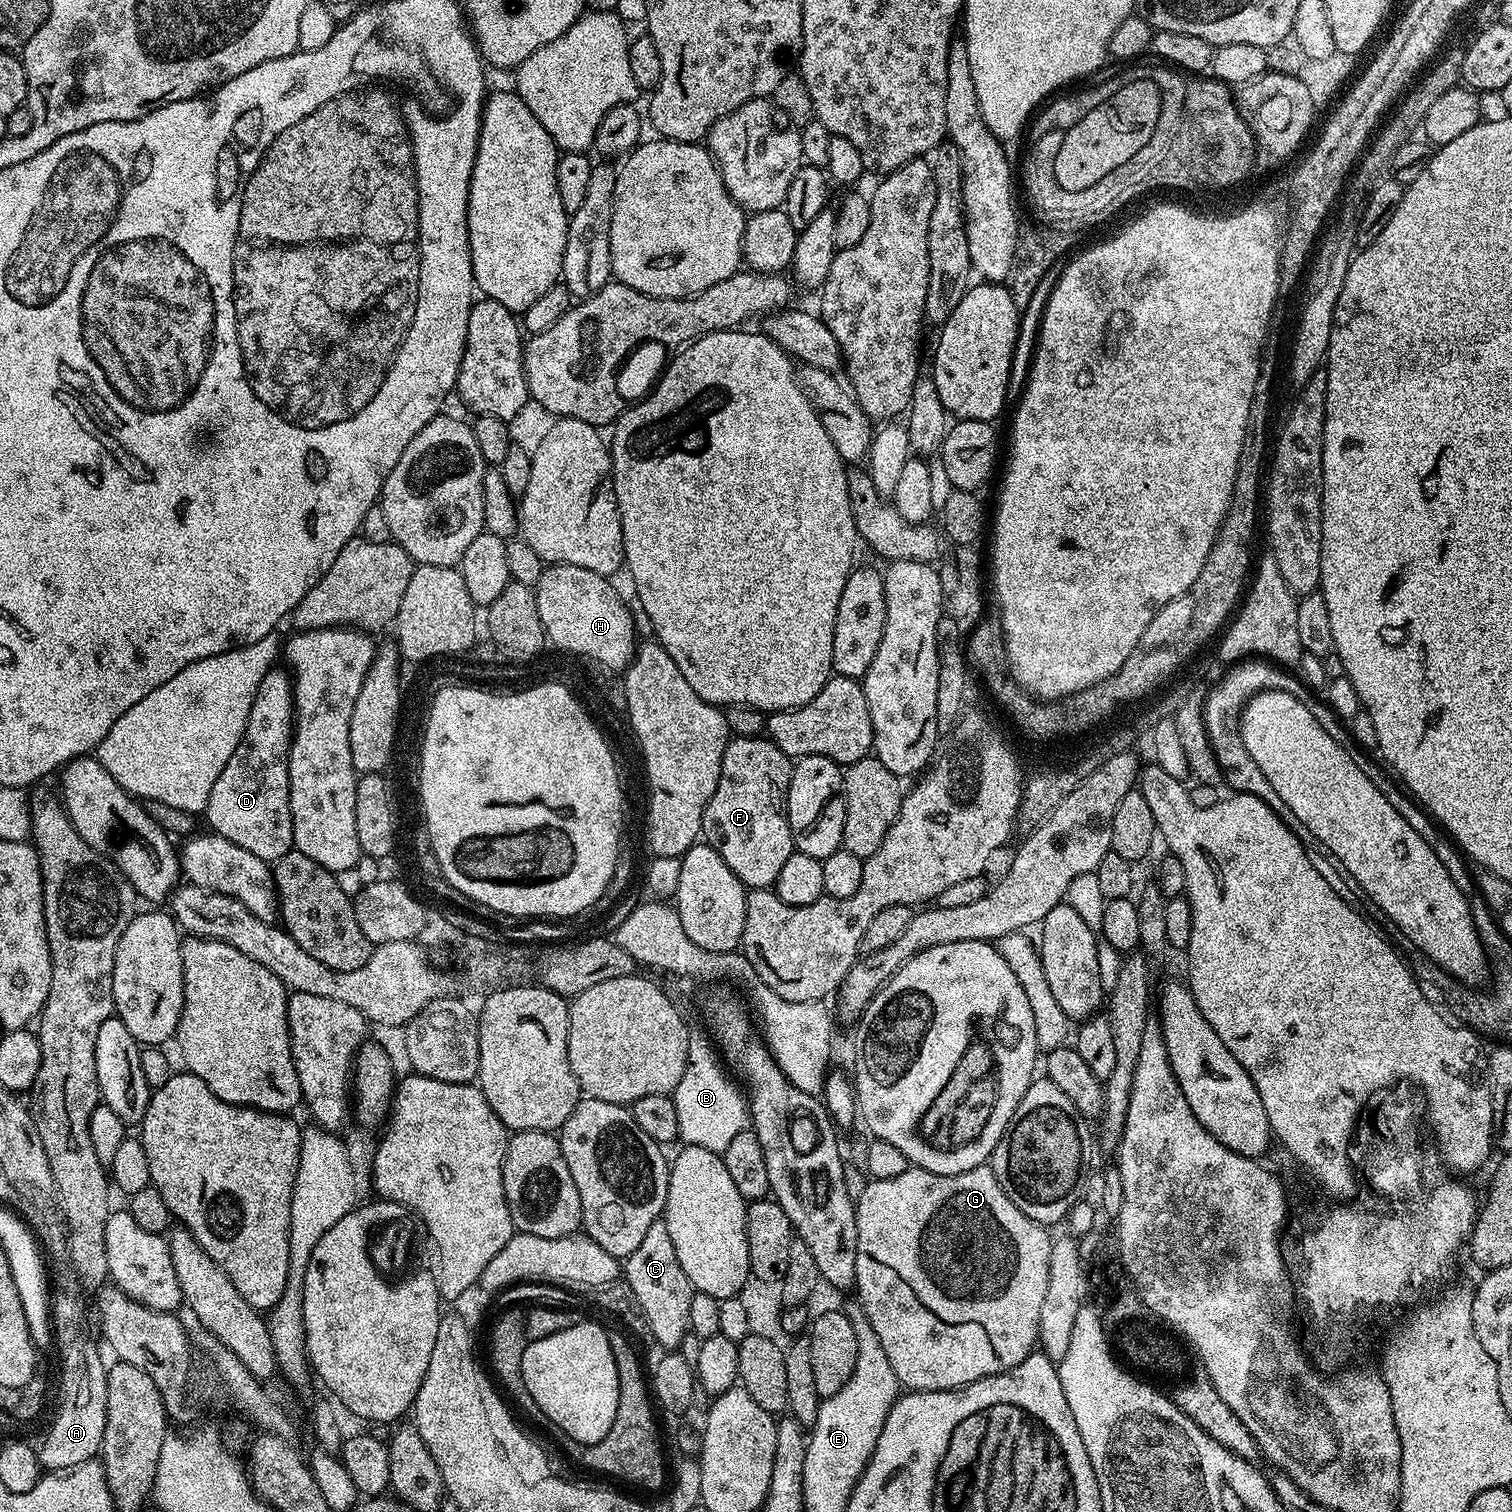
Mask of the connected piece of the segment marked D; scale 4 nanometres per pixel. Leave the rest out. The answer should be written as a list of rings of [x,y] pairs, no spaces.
[[[276,666],[262,678],[258,694],[254,694],[254,706],[250,706],[250,718],[246,722],[242,742],[238,742],[238,750],[230,754],[230,762],[226,762],[222,774],[218,774],[218,782],[214,782],[214,790],[210,790],[206,809],[208,824],[212,827],[209,829],[215,835],[226,838],[234,842],[234,846],[242,846],[242,850],[250,850],[250,854],[269,862],[281,860],[294,848],[288,777],[288,751],[292,745],[293,727],[292,681],[283,667]]]

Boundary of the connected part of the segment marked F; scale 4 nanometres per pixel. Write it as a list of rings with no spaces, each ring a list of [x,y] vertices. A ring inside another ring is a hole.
[[[738,736],[729,739],[724,751],[720,781],[710,802],[704,807],[702,836],[708,845],[718,850],[718,854],[722,854],[722,862],[726,862],[730,870],[734,870],[736,877],[744,883],[745,889],[771,889],[782,870],[782,865],[786,863],[786,858],[793,854],[786,803],[792,765],[793,761],[785,752],[778,750],[776,744],[758,736]]]

